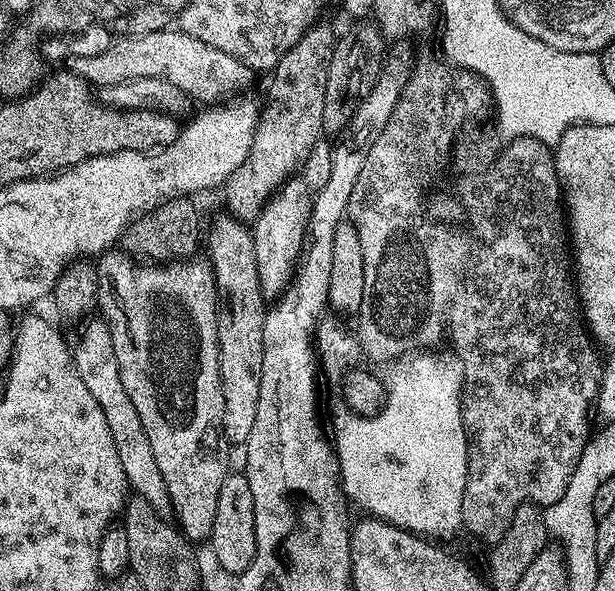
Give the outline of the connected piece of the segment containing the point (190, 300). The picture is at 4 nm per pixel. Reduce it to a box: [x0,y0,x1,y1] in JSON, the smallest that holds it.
[97,251,228,543]

